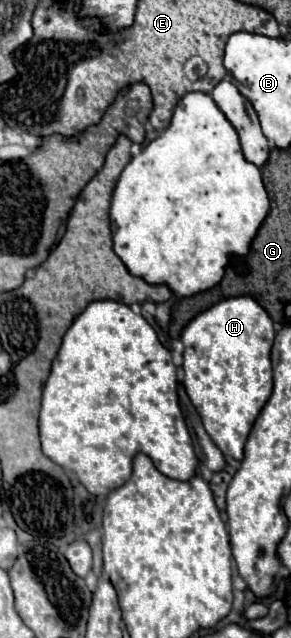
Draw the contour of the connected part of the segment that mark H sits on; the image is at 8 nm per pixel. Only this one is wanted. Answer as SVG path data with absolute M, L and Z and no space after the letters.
M230 297L194 317L182 331L180 339L184 343L184 387L202 419L206 433L224 455L242 461L248 433L260 409L272 395L270 347L274 341L274 325L270 315L252 297Z

